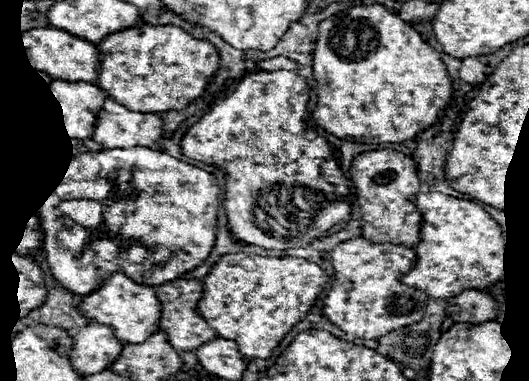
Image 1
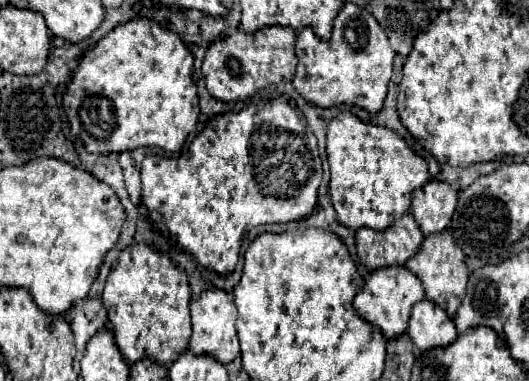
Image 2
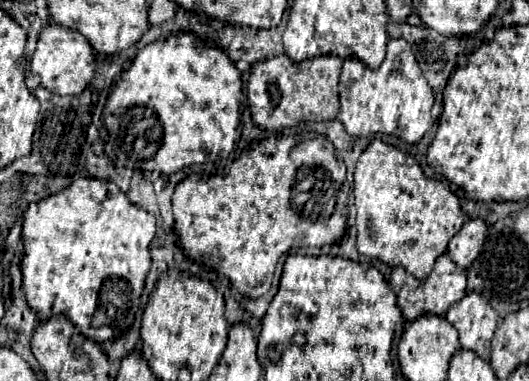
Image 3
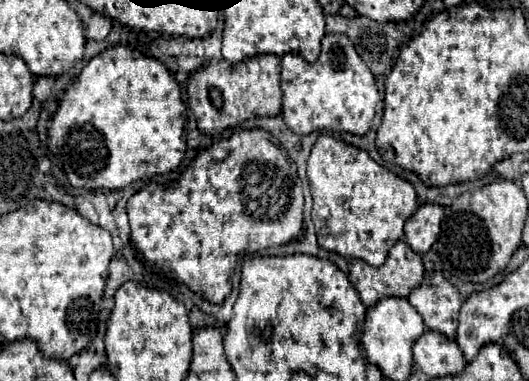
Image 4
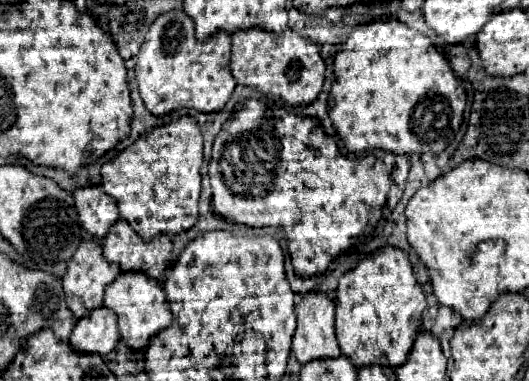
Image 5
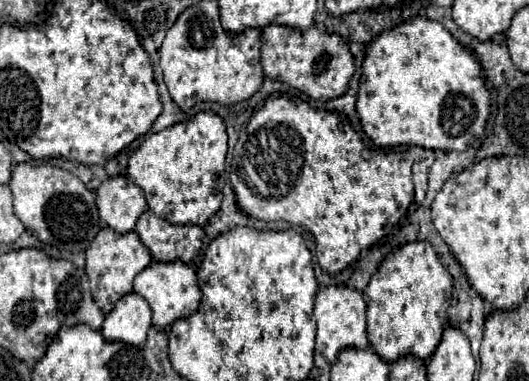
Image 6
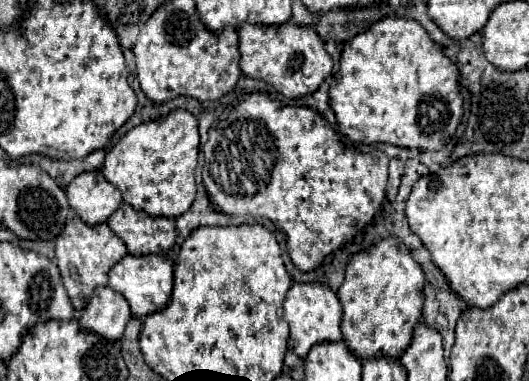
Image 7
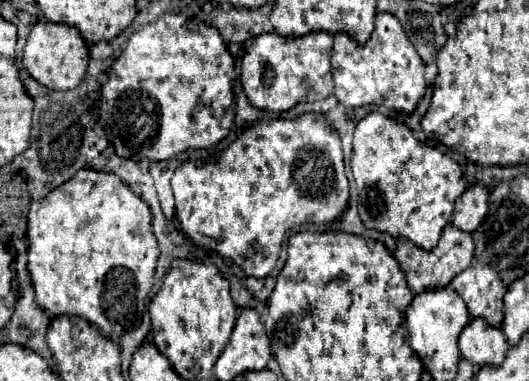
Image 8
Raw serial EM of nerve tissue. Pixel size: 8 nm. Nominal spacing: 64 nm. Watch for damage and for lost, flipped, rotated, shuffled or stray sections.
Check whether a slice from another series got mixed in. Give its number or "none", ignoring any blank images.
none

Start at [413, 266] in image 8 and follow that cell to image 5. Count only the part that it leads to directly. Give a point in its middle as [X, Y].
[122, 244]

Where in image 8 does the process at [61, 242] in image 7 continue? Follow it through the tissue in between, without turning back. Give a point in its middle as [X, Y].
[481, 287]

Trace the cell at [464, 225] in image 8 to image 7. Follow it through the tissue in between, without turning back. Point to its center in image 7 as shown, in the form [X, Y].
[93, 200]

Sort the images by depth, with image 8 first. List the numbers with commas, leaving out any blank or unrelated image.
8, 3, 4, 1, 5, 2, 6, 7

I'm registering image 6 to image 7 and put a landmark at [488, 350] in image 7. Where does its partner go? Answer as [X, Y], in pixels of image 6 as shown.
[515, 349]

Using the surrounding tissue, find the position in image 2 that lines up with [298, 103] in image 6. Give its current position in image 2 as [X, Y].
[256, 103]

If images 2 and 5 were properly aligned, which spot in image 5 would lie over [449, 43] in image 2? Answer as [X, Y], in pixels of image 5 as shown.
[79, 43]

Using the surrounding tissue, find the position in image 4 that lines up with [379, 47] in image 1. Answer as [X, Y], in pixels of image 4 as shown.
[88, 124]

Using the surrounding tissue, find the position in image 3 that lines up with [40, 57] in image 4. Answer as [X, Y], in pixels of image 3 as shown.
[102, 33]

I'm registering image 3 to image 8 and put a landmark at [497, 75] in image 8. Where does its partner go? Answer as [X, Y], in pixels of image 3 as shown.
[504, 114]

